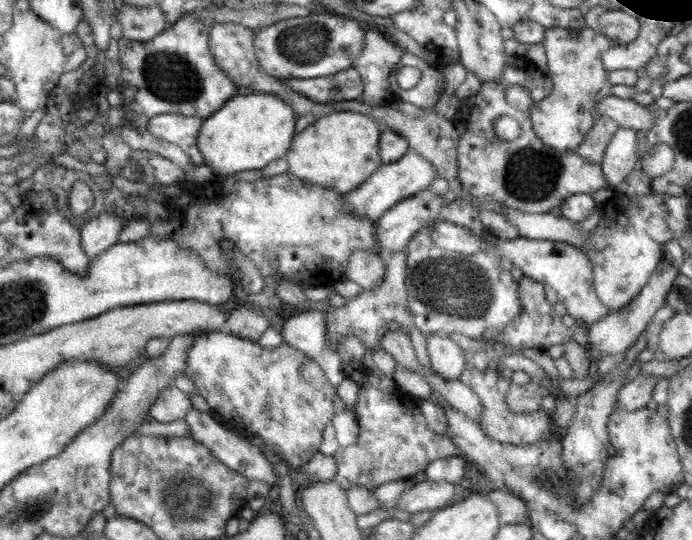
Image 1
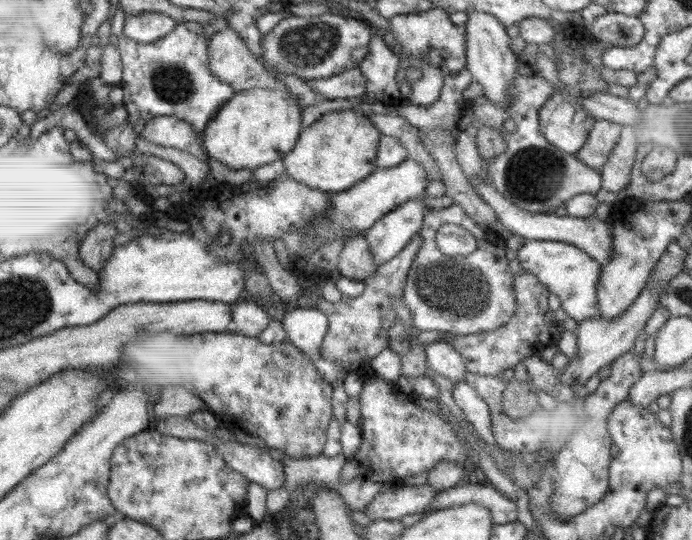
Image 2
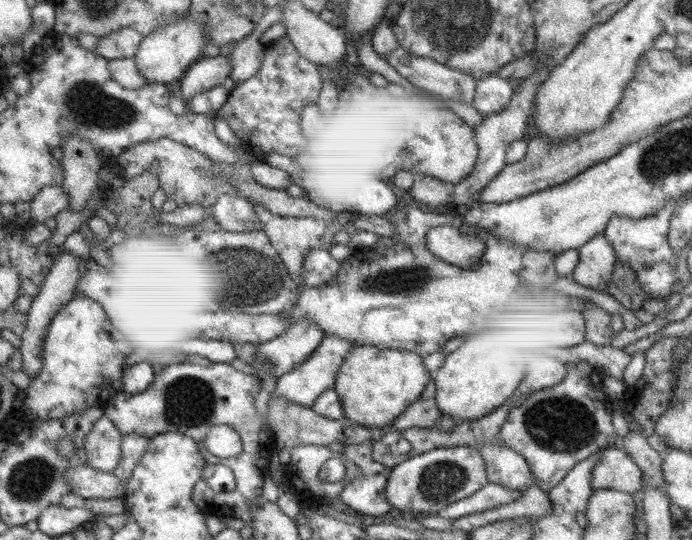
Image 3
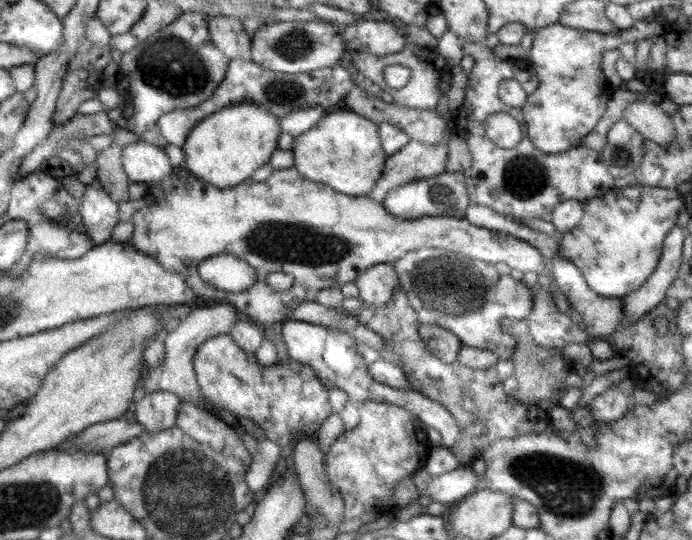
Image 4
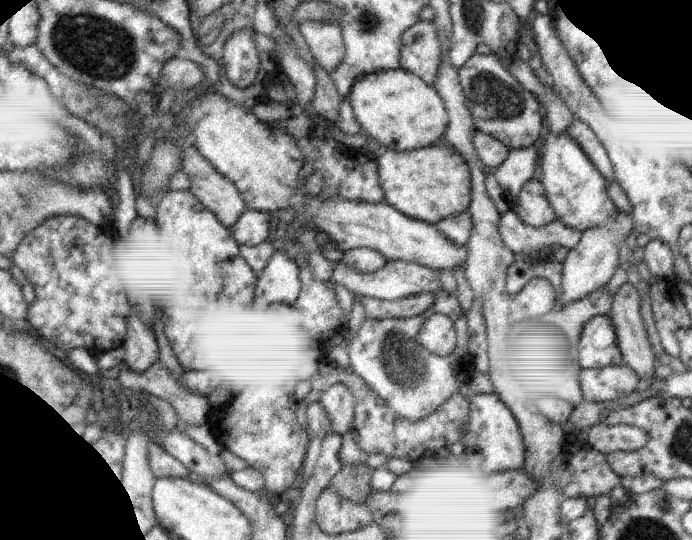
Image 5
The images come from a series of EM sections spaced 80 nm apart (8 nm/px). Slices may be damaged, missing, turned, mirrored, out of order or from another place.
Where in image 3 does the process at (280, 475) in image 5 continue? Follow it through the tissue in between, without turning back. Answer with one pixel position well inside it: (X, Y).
(265, 110)

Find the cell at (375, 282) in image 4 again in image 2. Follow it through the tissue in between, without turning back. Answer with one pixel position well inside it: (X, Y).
(355, 262)

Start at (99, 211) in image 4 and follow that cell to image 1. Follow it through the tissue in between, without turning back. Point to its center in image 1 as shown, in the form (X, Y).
(101, 233)

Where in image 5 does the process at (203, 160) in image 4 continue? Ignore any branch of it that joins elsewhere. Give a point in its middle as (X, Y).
(398, 110)

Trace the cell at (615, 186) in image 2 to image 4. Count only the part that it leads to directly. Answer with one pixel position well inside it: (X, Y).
(623, 148)

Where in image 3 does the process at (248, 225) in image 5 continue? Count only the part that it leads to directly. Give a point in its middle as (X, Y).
(429, 190)

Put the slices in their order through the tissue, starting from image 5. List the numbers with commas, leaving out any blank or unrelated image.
5, 2, 1, 3, 4

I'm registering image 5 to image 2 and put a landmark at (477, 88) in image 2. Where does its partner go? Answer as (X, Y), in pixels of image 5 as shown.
(569, 248)

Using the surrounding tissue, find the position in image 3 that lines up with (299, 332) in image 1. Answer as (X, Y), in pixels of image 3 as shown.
(378, 199)

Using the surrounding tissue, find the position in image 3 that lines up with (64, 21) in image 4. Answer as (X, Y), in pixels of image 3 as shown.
(675, 452)

